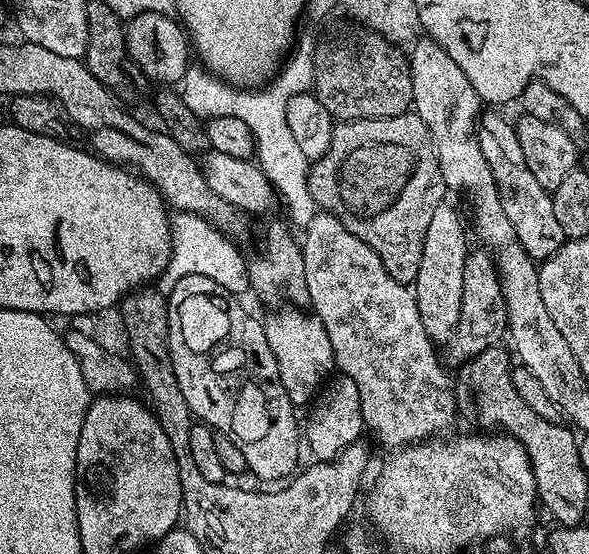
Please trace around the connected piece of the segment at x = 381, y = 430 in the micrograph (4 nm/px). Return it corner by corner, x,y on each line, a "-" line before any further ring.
318,211
311,223
304,226
303,233
301,250
307,275
308,304
323,327
327,327
336,368
344,376
355,379
355,387
359,387
365,429
373,432
379,444
390,445
393,451
444,434
441,432
452,423
453,416
458,416
457,398
450,374
448,377
437,362
435,343
427,331
423,331
423,319
412,288
391,279
387,267
383,267
383,259
379,259
359,235
351,235
335,215

